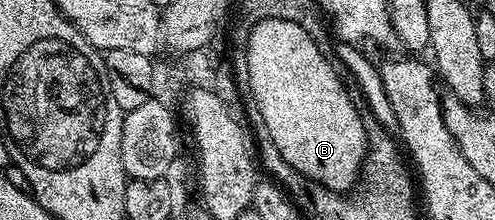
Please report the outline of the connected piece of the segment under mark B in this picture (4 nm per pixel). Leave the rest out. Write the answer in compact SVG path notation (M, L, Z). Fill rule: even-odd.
M265 19L262 23L254 25L249 30L249 33L247 70L250 74L250 85L255 93L255 105L259 105L261 120L263 121L263 125L267 125L267 133L271 133L271 141L275 145L275 149L279 149L283 161L287 161L287 165L292 167L298 176L306 175L310 179L308 181L310 184L323 187L330 193L352 192L358 186L361 169L365 166L367 140L365 138L365 126L361 120L361 114L355 109L355 105L351 101L351 97L347 93L343 81L337 76L335 69L327 61L327 57L323 57L323 53L319 53L319 45L315 45L315 41L307 33L307 29L303 29L298 23L288 23L283 19Z

